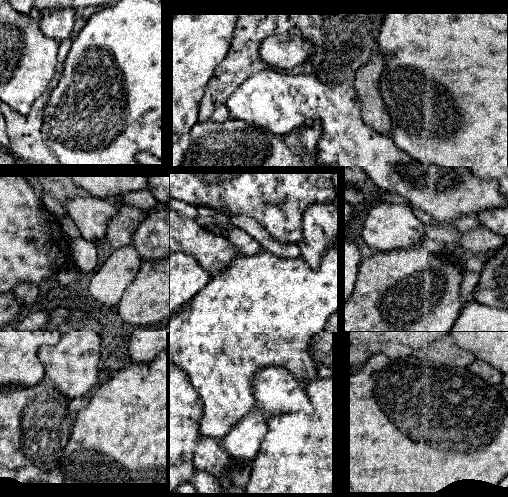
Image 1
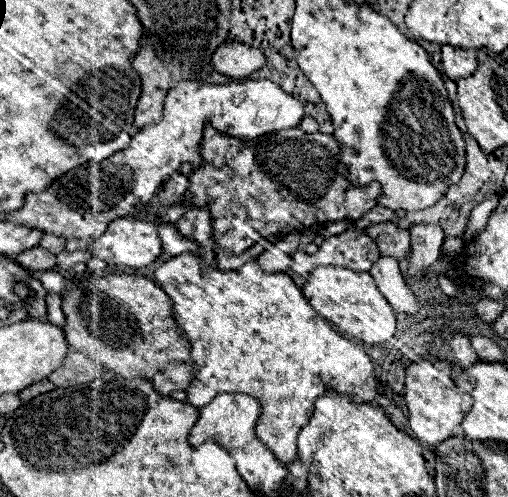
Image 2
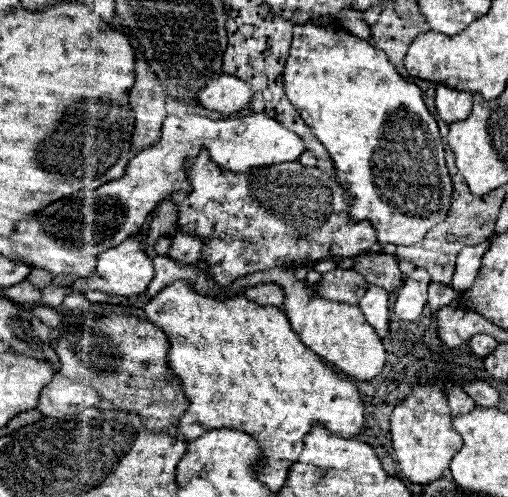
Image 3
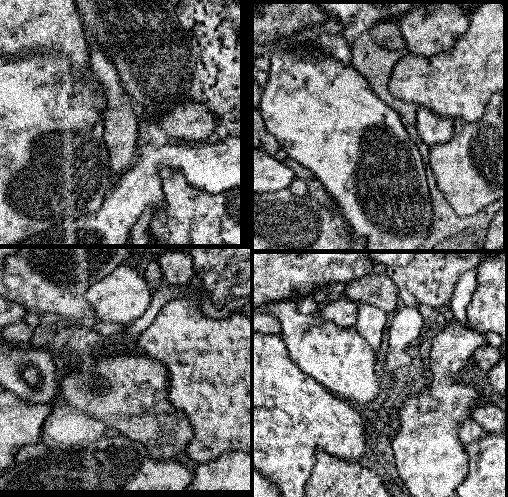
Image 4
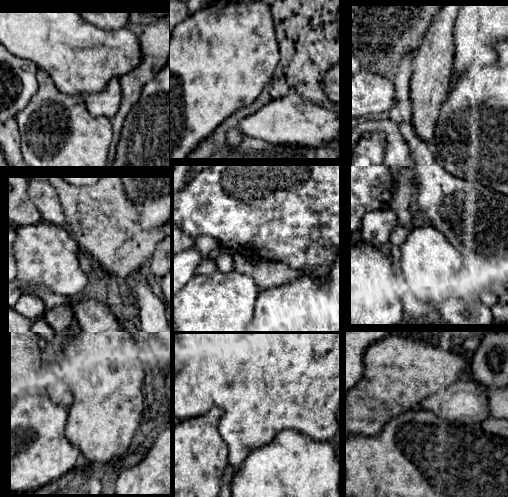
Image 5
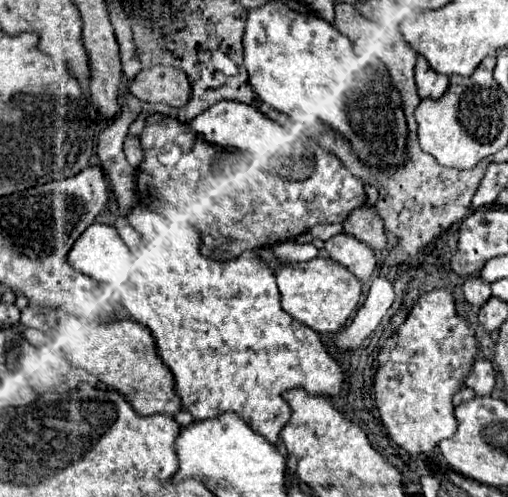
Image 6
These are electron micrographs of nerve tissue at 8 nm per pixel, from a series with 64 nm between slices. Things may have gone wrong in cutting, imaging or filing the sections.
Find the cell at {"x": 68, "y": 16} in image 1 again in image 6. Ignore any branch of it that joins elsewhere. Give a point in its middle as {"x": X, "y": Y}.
{"x": 434, "y": 85}

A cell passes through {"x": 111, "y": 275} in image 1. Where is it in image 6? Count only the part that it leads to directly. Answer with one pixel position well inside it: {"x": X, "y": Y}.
{"x": 358, "y": 257}

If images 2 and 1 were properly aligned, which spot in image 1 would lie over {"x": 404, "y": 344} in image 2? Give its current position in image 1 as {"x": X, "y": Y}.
{"x": 108, "y": 324}

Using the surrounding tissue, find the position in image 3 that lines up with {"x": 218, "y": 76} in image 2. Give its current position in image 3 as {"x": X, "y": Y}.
{"x": 214, "y": 110}

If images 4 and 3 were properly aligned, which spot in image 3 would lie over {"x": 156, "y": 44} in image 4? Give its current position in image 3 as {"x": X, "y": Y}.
{"x": 187, "y": 15}

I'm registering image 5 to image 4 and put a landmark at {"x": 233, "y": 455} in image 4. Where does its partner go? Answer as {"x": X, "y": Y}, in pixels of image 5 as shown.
{"x": 296, "y": 432}

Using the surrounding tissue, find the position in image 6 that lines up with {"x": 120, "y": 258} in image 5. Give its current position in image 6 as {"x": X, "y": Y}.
{"x": 418, "y": 238}

